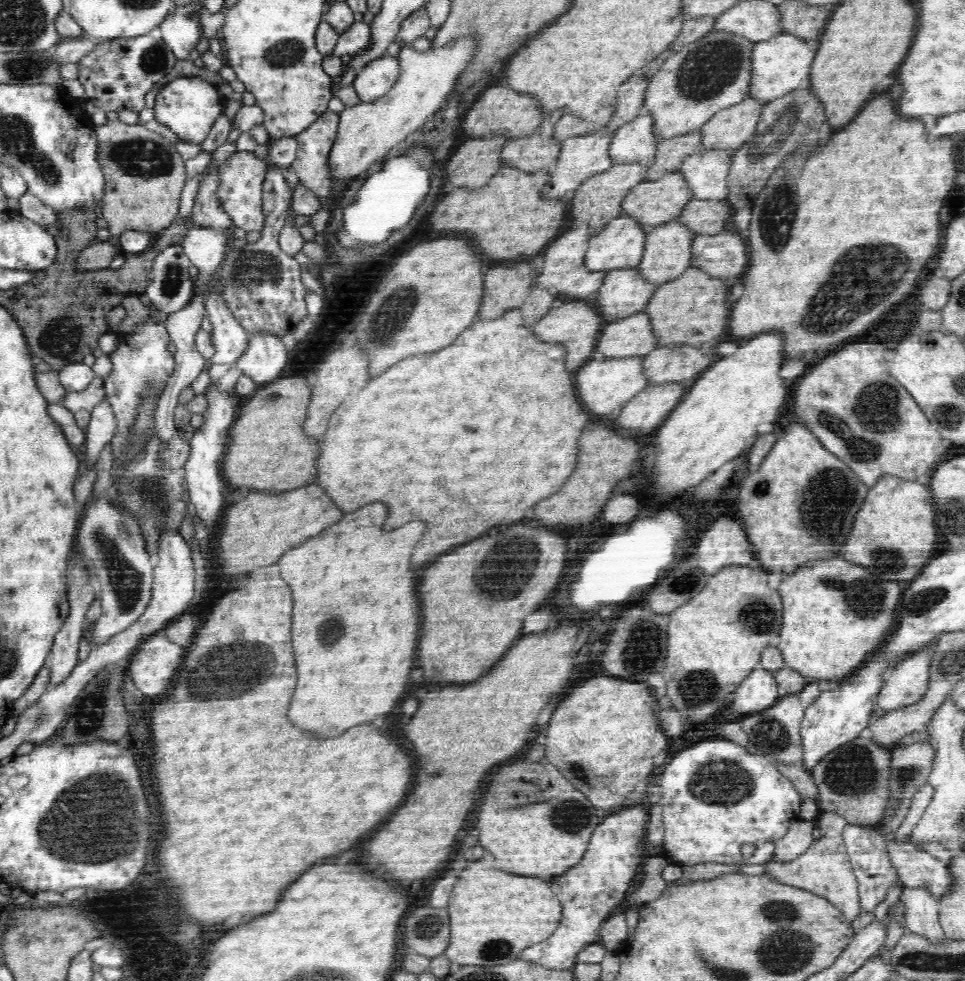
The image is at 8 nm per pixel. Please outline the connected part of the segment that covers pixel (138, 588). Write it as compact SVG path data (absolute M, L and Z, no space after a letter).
M109 496L87 506L77 531L79 554L94 562L102 614L89 630L88 639L92 647L99 647L144 614L151 599L154 560L145 550L137 523L124 510L110 504Z

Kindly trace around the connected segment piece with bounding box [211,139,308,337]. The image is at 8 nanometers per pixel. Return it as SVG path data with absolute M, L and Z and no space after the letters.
M274 139L268 142L268 154L264 161L268 163L268 170L264 176L263 182L263 212L266 216L263 229L261 230L261 237L254 243L248 243L239 256L238 262L234 260L232 267L226 260L223 260L221 267L214 274L214 281L211 284L213 287L217 284L217 288L221 290L221 297L228 305L229 311L233 318L235 318L251 335L252 334L273 334L274 336L286 336L288 332L293 332L293 329L308 316L306 301L306 292L308 289L300 279L300 263L284 253L278 245L278 234L284 226L284 220L289 215L291 210L290 200L292 201L292 188L288 187L286 179L282 175L282 167L276 166L269 160L269 150Z

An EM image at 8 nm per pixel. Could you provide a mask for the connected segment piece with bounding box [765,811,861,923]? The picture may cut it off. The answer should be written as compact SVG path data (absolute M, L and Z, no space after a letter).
M822 811L815 821L817 826L821 828L820 838L794 860L788 860L788 862L768 861L765 872L783 884L791 885L794 888L804 888L828 899L846 918L846 921L852 923L861 911L857 879L843 841L843 830L848 822L843 816L826 811Z

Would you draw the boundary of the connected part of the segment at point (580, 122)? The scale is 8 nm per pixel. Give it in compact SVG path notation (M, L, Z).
M608 105L604 110L597 111L588 119L576 116L572 113L564 113L556 122L553 134L554 139L564 141L568 137L582 136L601 129L612 118L614 106Z

